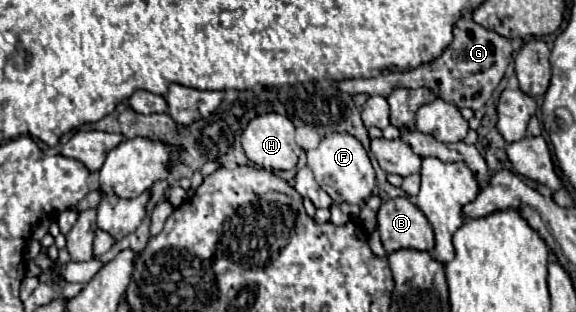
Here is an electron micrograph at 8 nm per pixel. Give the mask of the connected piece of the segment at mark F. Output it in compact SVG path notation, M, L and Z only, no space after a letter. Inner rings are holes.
M328 134L320 140L318 148L306 150L306 158L308 158L308 168L314 172L316 182L336 204L340 202L360 204L372 194L372 188L376 184L376 174L364 146L354 136Z

